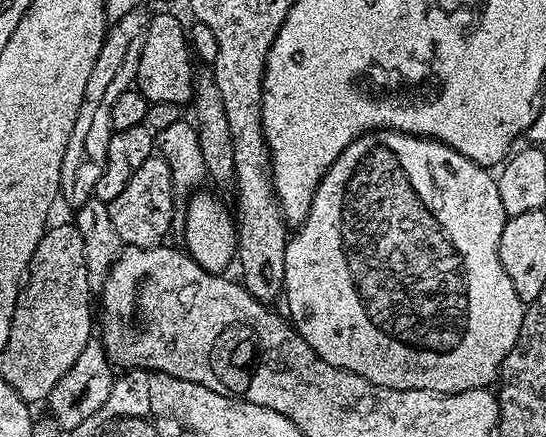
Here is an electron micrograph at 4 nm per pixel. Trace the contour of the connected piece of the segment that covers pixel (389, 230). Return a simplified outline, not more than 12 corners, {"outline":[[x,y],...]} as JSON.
{"outline":[[353,141],[284,301],[385,389],[489,386],[524,303],[495,174]]}

